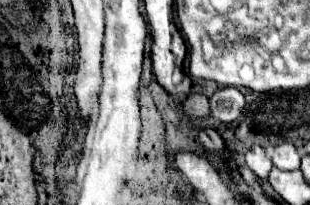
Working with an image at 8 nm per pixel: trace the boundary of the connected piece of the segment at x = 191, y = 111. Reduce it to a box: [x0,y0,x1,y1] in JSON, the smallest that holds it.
[181,94,209,118]

